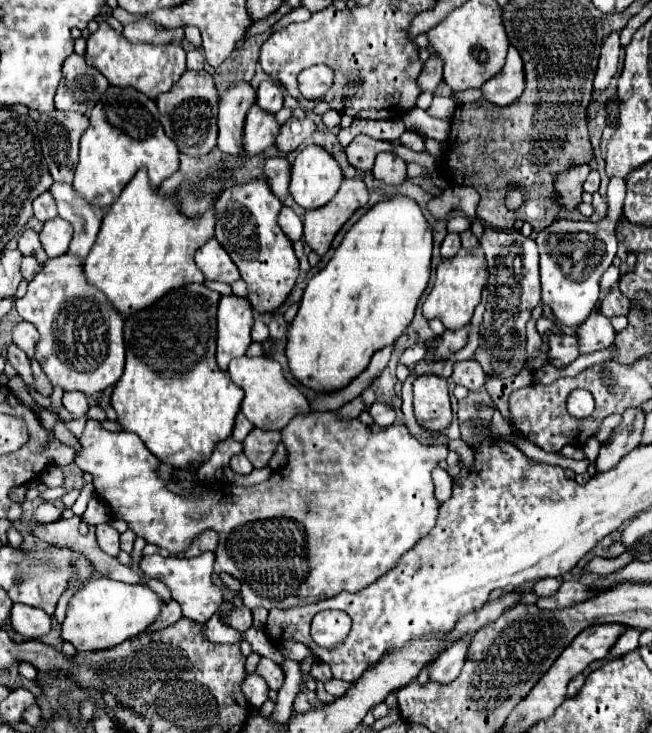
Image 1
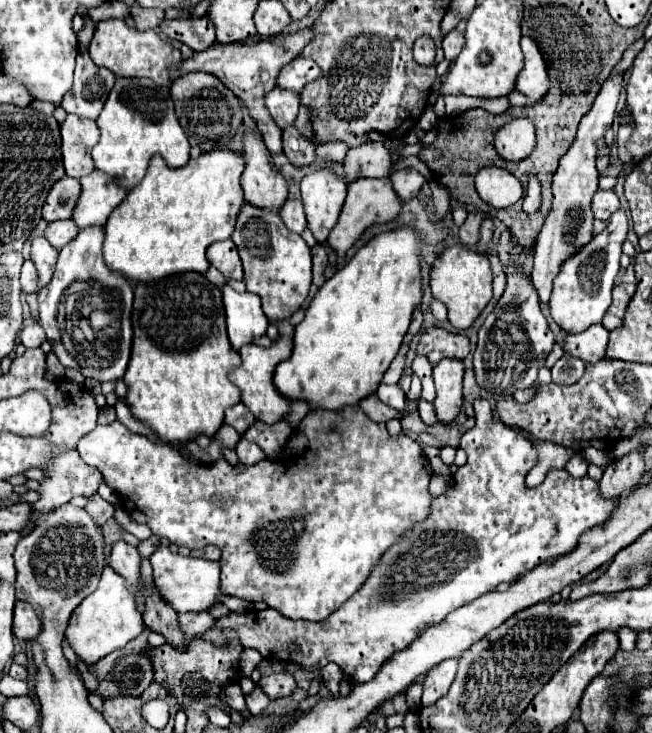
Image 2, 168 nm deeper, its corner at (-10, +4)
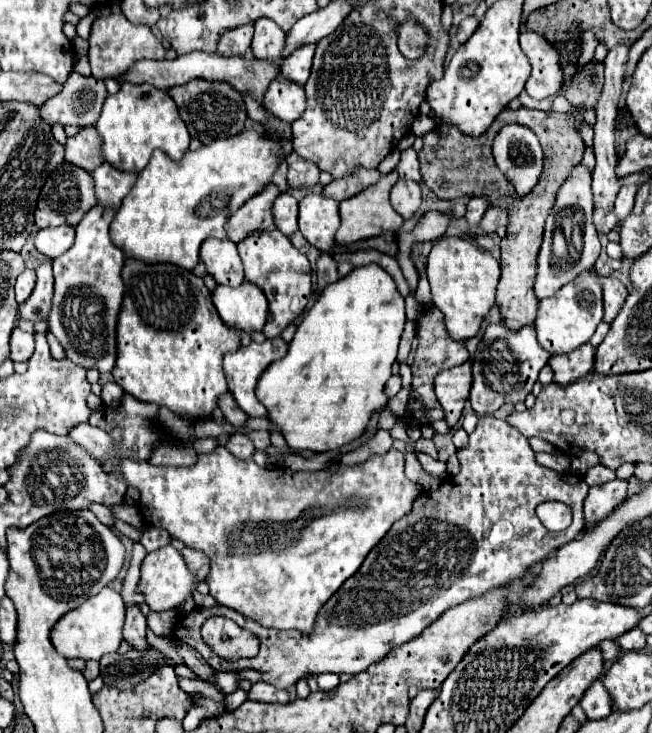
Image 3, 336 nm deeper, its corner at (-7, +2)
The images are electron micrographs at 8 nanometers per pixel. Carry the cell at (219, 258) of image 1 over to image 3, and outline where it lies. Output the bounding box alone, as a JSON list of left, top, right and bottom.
[201,239,245,287]

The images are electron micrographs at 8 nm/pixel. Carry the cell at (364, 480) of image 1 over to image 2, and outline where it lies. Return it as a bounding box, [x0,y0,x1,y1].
[78,407,432,621]

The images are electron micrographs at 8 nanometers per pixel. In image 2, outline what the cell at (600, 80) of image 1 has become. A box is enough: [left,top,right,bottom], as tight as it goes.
[532,75,622,303]

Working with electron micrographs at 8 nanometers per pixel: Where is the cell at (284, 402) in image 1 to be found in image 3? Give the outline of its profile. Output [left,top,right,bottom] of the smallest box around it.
[223,337,289,419]

